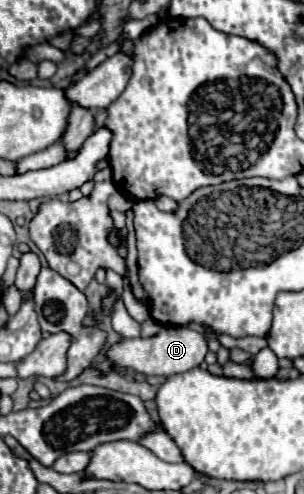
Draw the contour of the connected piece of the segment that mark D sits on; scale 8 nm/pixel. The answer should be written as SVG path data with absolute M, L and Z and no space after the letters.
M163 326L161 332L153 338L123 338L107 350L105 358L113 364L115 370L131 368L133 372L143 372L147 376L173 376L197 368L206 354L207 340L199 332L181 326Z

